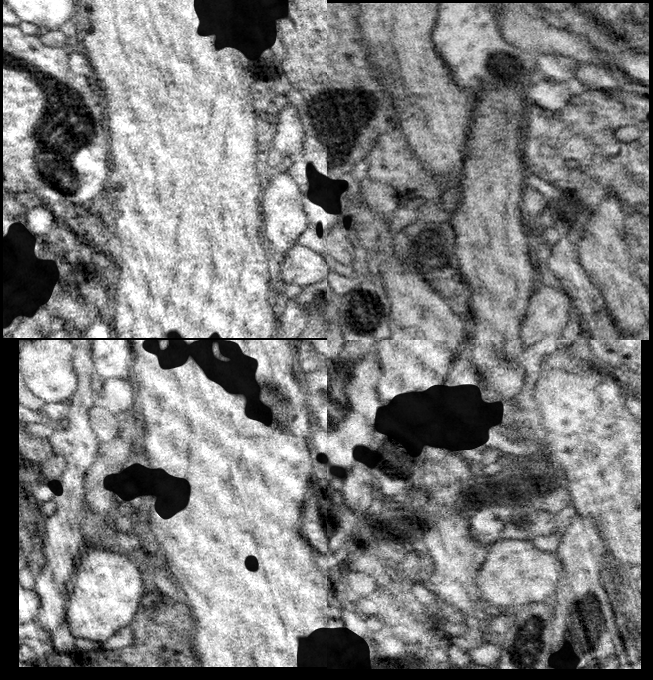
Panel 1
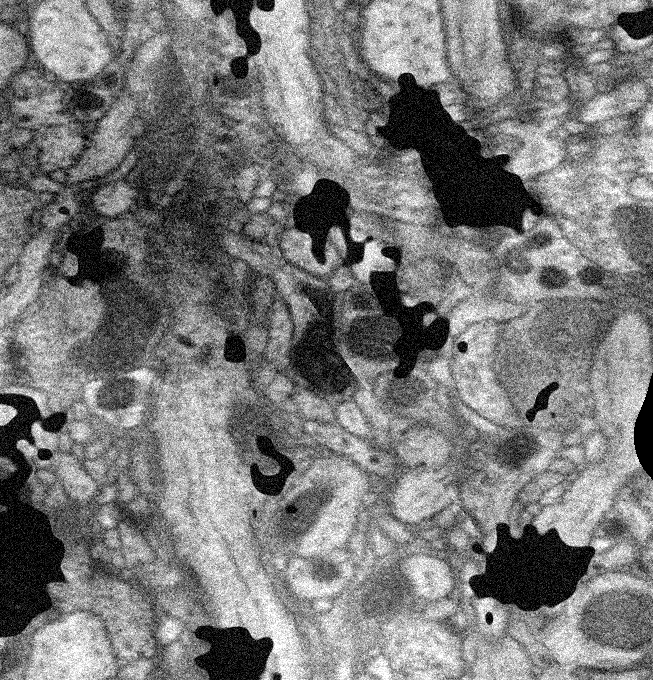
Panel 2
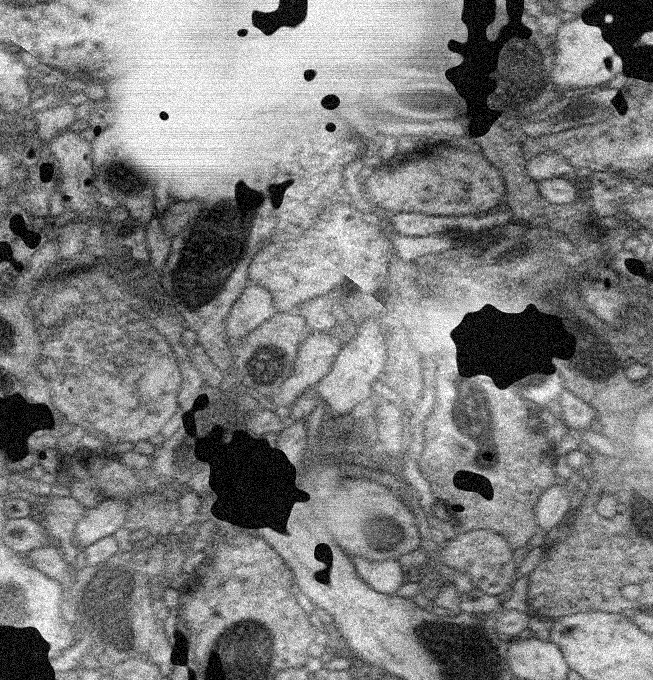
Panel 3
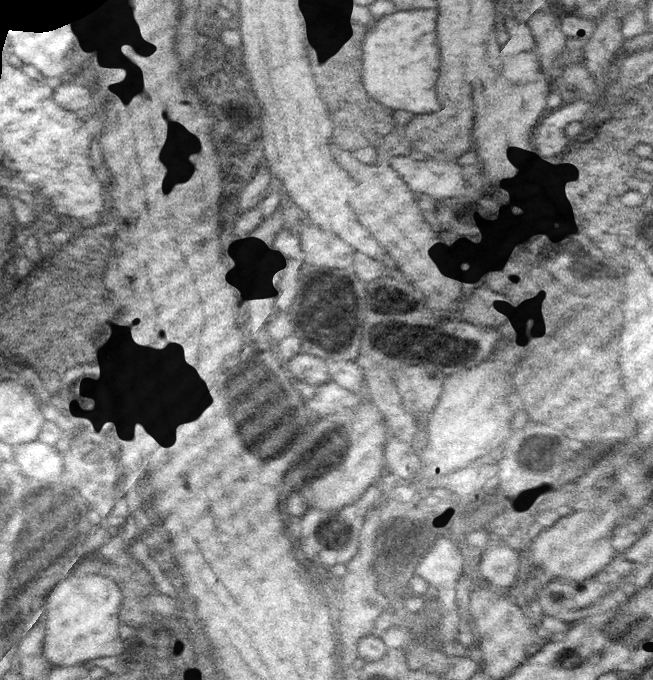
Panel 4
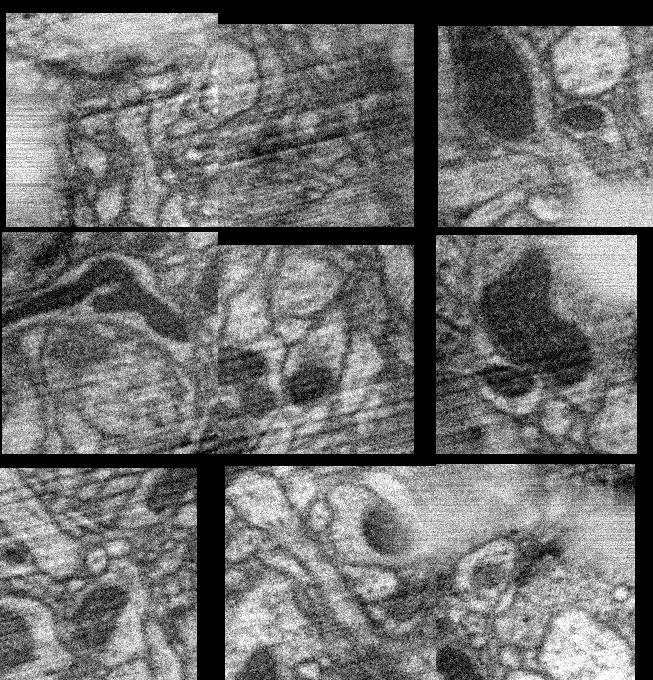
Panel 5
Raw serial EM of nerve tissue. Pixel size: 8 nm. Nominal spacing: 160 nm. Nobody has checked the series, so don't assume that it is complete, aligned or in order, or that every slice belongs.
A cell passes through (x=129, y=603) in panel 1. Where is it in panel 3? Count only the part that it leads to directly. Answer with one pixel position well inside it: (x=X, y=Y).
(x=605, y=648)

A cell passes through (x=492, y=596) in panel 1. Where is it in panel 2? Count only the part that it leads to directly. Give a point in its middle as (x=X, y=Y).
(x=622, y=376)

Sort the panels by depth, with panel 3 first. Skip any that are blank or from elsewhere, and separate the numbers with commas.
3, 5, 2, 4, 1

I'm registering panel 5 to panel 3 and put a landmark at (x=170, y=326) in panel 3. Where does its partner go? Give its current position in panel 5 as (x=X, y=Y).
(x=184, y=339)

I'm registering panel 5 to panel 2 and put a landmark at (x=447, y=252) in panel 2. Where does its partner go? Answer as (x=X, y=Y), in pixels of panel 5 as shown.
(x=197, y=272)

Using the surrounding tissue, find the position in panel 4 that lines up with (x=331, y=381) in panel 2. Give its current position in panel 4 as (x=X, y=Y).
(x=334, y=351)

